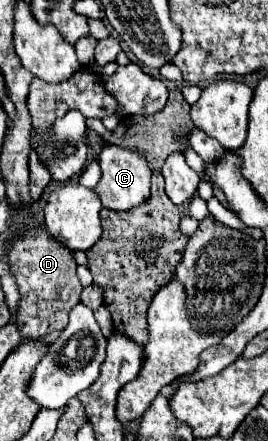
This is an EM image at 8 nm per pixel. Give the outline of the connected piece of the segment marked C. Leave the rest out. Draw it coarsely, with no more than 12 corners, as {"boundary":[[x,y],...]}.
{"boundary":[[106,144],[96,192],[104,208],[130,210],[150,196],[142,150]]}

